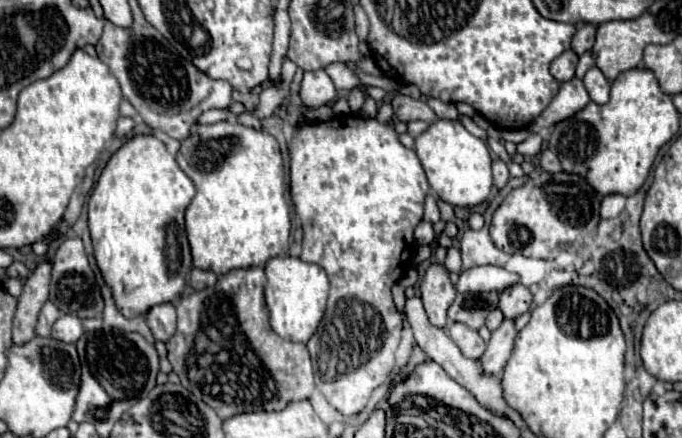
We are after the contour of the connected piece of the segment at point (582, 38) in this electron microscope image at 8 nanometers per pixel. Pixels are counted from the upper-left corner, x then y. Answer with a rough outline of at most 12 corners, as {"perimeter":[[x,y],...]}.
{"perimeter":[[595,26],[577,28],[571,50],[581,56],[595,42]]}

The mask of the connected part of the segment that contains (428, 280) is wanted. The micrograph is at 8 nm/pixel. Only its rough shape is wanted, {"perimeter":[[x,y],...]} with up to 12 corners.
{"perimeter":[[433,264],[421,284],[429,322],[447,326],[457,296],[449,272]]}

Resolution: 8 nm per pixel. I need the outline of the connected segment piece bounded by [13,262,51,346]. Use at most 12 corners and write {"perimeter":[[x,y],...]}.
{"perimeter":[[41,262],[23,286],[13,320],[13,344],[35,338],[49,300],[51,264]]}

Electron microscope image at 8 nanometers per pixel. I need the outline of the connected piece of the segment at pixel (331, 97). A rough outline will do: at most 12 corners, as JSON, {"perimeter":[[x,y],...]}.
{"perimeter":[[325,70],[305,72],[299,94],[307,108],[337,100]]}

